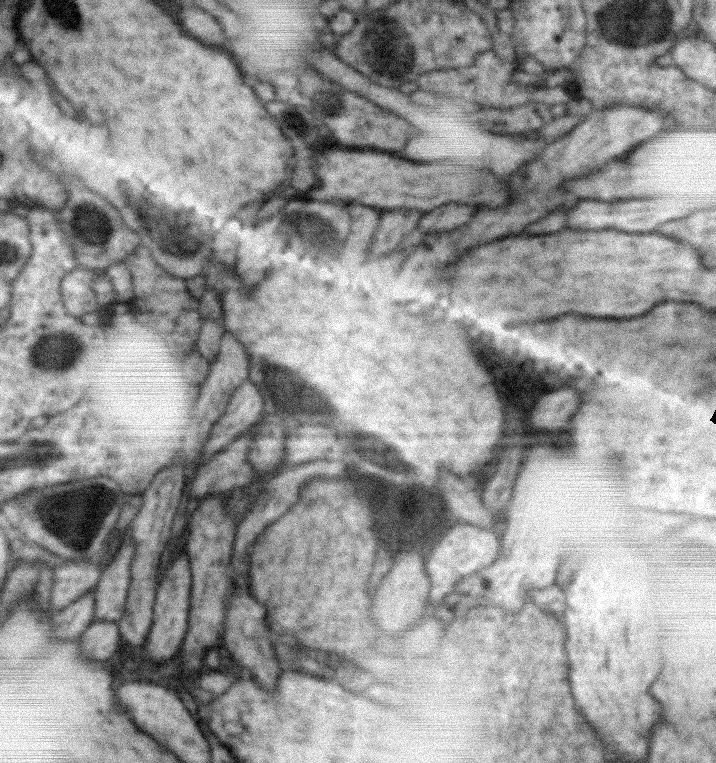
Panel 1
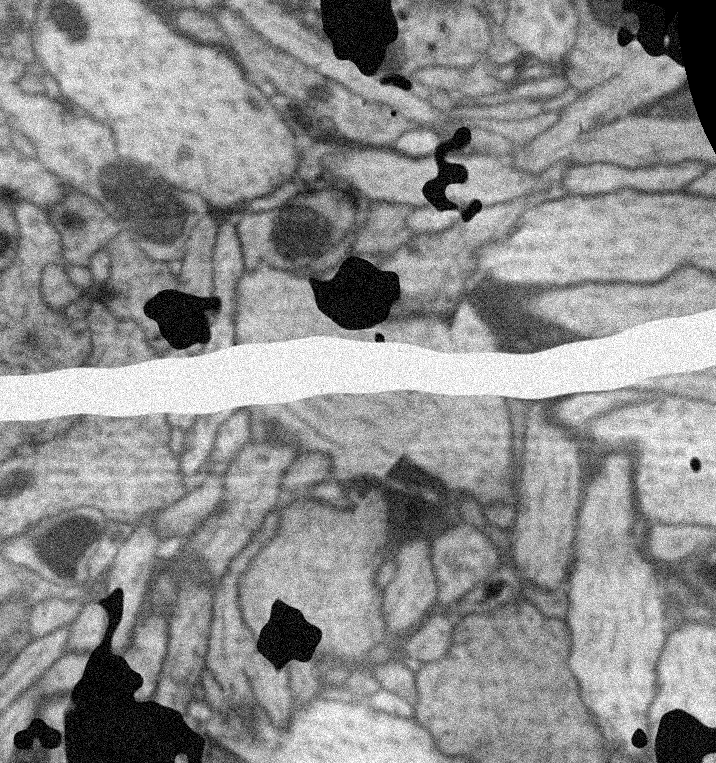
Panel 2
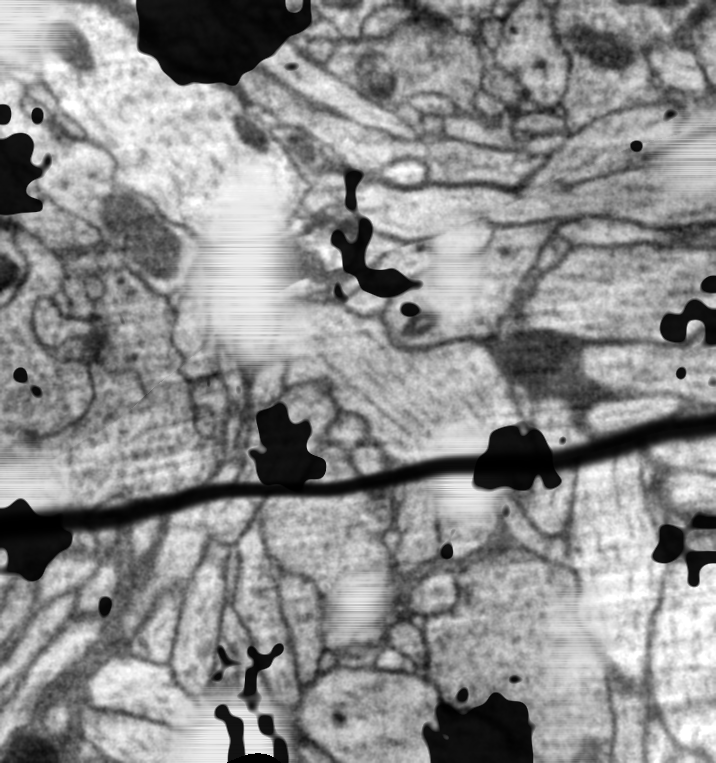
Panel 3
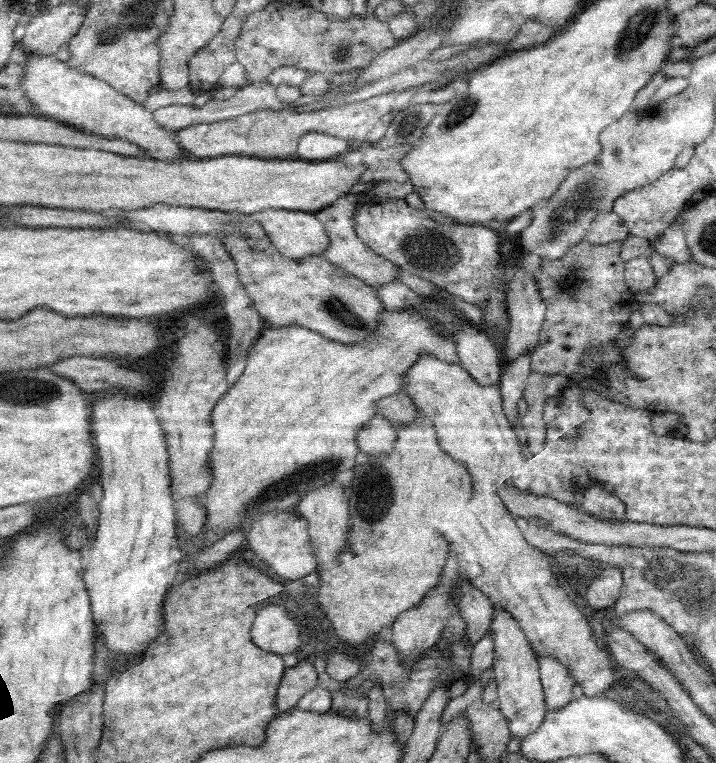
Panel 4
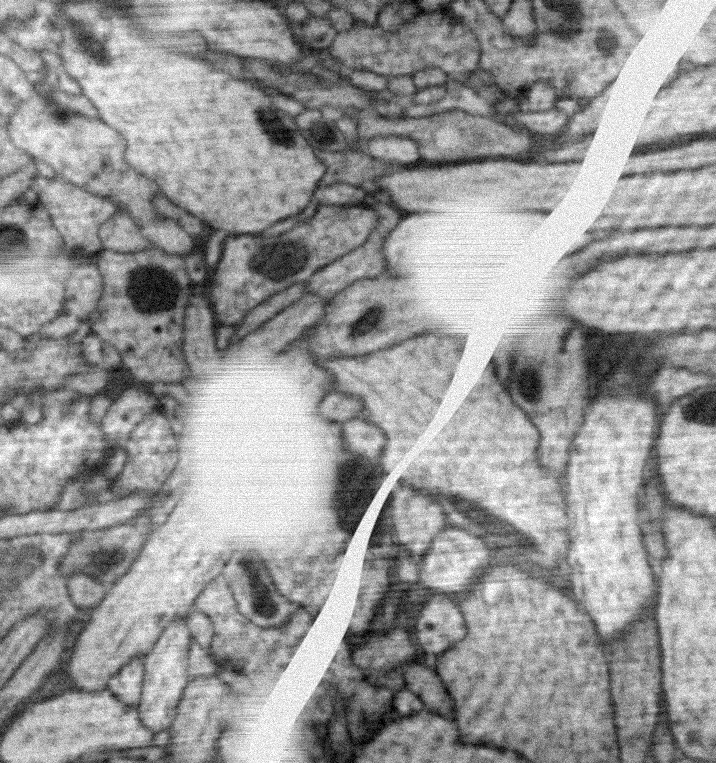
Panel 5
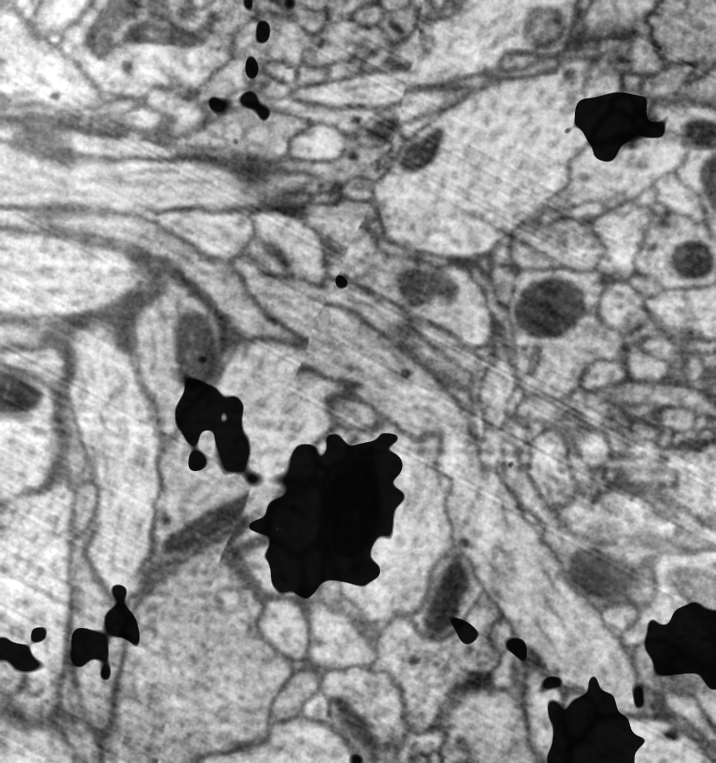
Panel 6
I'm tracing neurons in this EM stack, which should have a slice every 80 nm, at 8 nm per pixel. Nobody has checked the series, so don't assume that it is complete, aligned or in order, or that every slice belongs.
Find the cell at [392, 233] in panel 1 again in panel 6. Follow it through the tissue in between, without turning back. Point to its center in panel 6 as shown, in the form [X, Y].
[385, 317]

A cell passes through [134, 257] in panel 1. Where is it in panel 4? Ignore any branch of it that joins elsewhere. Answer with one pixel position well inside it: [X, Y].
[586, 304]

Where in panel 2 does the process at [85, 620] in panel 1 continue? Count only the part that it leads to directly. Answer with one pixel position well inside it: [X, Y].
[38, 657]

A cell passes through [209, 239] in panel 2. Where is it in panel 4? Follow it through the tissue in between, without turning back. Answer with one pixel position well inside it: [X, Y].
[526, 312]

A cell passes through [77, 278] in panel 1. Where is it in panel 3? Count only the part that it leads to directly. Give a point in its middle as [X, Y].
[52, 329]

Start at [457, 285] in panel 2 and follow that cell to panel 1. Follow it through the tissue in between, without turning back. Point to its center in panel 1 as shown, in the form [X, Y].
[537, 190]

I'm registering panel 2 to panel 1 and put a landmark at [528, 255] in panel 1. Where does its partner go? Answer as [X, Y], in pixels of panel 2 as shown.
[543, 220]

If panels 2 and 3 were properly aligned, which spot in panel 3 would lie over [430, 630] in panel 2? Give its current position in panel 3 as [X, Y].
[433, 587]

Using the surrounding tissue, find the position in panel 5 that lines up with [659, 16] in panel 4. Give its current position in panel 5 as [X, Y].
[57, 18]

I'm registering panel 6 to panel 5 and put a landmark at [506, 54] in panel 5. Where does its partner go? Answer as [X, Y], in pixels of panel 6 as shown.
[197, 50]

